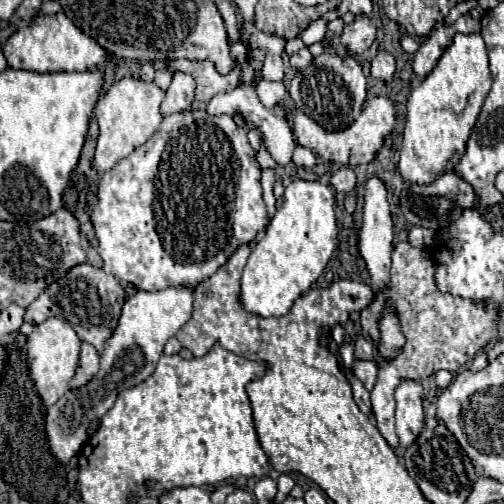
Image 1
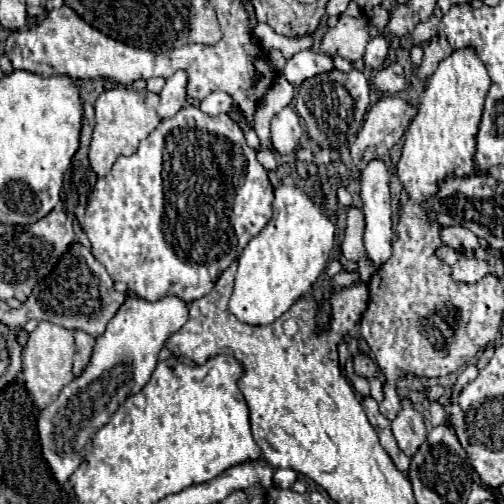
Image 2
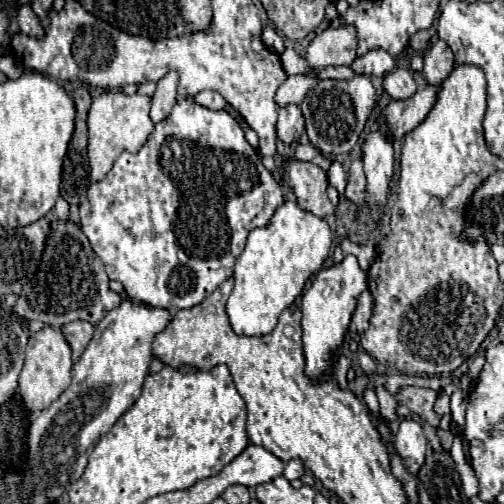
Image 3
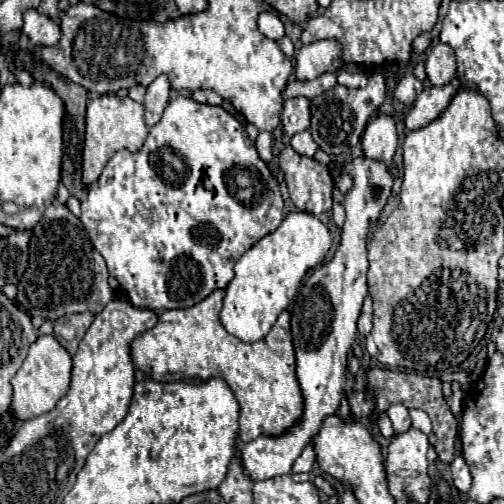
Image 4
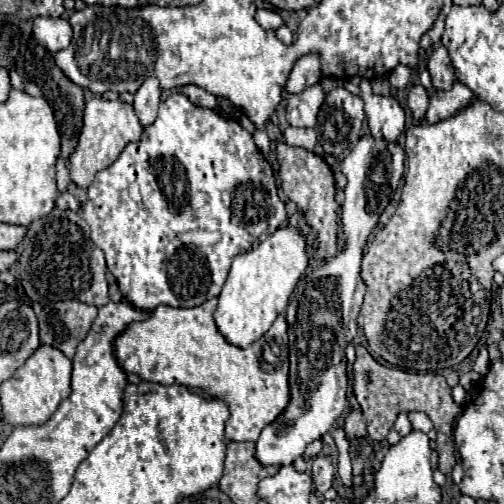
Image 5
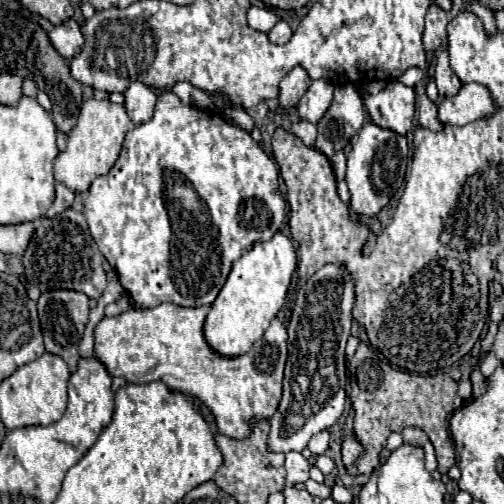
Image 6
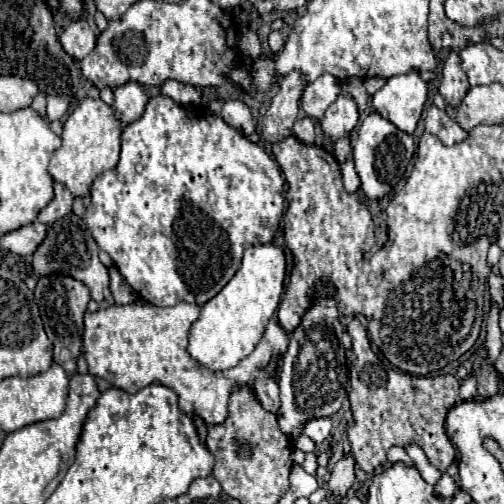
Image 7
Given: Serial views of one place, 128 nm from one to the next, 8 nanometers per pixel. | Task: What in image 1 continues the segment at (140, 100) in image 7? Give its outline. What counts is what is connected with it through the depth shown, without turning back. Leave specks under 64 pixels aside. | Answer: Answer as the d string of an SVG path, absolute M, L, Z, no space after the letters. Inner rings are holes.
M176 72L170 88L166 90L166 98L160 106L160 112L166 116L188 110L194 102L194 92L196 92L196 80L186 72Z

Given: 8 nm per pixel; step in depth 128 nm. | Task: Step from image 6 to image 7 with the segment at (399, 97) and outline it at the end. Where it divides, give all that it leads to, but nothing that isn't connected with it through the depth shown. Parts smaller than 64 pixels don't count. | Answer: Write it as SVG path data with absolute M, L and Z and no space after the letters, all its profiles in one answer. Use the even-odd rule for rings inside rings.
M414 70L398 78L386 80L386 88L372 96L372 104L380 116L390 120L396 128L412 134L428 98L428 86Z

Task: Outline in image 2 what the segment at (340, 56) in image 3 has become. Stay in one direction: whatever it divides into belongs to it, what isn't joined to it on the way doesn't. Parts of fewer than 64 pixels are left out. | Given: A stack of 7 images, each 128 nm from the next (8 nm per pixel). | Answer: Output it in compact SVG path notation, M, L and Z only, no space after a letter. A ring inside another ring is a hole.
M340 16L338 24L330 28L322 38L322 52L328 56L342 56L350 62L356 62L364 56L364 50L370 42L370 30L368 30L368 18L358 16Z

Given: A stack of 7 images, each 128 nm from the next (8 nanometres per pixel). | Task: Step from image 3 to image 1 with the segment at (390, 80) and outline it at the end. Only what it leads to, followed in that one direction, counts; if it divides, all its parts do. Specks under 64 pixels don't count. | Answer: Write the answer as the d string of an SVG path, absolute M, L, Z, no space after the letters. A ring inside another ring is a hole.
M378 50L376 52L376 56L374 56L374 60L372 60L372 68L370 68L370 74L374 76L374 78L378 78L378 80L390 80L392 78L392 74L394 74L394 70L396 70L396 62L394 62L394 56L390 54L390 52L386 52L386 50Z

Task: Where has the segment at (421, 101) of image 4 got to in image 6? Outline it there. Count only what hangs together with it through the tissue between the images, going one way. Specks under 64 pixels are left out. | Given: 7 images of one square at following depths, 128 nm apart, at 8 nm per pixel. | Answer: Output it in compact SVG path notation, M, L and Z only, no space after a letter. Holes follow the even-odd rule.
M464 84L456 96L448 96L438 104L438 120L442 124L464 126L476 118L494 114L496 108L488 88L482 84Z

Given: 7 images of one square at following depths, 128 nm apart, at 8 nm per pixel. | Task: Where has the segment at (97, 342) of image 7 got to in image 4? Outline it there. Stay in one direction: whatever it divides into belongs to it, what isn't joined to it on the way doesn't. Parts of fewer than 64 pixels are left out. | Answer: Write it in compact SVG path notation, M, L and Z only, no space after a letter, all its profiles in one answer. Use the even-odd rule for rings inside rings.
M218 288L200 304L184 310L164 310L158 324L132 342L134 366L154 380L170 382L186 378L208 380L222 376L240 402L240 440L256 440L258 434L280 436L304 414L300 384L296 384L296 356L290 334L290 314L282 312L270 334L258 342L244 344L228 334L220 322L226 288Z

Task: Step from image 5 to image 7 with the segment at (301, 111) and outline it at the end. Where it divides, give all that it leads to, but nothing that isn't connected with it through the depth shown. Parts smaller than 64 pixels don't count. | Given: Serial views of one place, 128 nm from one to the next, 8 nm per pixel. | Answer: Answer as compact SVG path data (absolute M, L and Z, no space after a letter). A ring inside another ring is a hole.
M322 74L314 82L310 82L302 94L302 110L306 116L320 120L326 108L338 98L340 82L332 74Z

